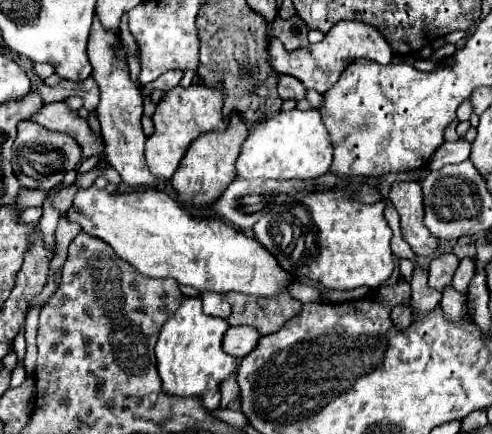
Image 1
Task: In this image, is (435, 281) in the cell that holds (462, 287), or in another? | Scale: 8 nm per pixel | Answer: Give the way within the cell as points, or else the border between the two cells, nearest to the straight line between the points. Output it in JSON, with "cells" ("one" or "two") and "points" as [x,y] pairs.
{"cells":"two","points":[[452,284],[453,276],[457,268],[459,267],[459,260]]}

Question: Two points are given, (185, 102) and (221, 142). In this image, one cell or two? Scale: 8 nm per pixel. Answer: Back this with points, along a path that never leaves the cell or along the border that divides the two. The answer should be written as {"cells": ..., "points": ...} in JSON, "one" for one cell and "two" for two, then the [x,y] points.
{"cells":"two","points":[[171,182],[190,145],[204,133],[224,132],[226,125]]}

